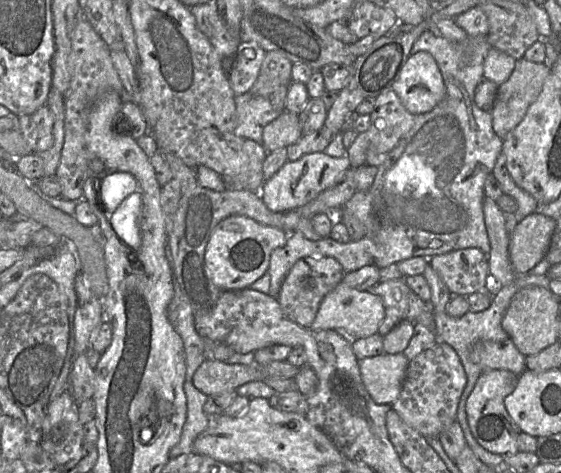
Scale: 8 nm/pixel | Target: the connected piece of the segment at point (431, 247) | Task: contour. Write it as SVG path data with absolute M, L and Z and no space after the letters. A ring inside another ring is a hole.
M429 30L424 31L415 40L411 54L424 51L434 58L443 77L445 96L431 111L414 115L412 128L399 140L398 148L378 167L369 189L377 217L375 232L360 240L347 243L340 243L329 237L312 241L301 232L289 234L285 245L274 249L270 255L266 271L271 277L268 293L270 296L278 298L281 284L290 268L296 261L307 256L332 257L347 273L357 271L364 266L381 269L412 257L431 258L465 248L478 248L488 255L491 247L485 225L483 201L485 180L490 173L494 174L503 194L512 197L517 203L515 218L518 221L535 213L538 202L532 195L518 187L508 172L506 156L502 152L503 139L493 130L491 110L480 109L474 101L476 87L486 80L483 75L483 63L490 48L487 37L467 36L462 41L451 41L435 36Z

